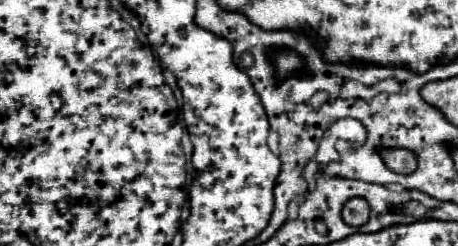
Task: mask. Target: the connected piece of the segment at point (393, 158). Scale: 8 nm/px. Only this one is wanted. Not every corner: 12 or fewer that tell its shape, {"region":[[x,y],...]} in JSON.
{"region":[[384,149],[380,155],[394,173],[412,173],[416,153]]}

